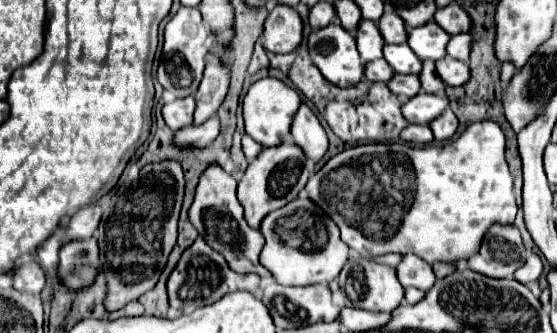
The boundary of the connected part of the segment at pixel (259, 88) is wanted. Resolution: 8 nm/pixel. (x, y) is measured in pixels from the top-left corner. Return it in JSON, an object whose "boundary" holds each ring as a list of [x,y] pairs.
{"boundary":[[[261,78],[251,84],[243,98],[243,118],[245,118],[245,130],[249,136],[253,136],[259,144],[269,146],[269,144],[281,144],[285,136],[291,132],[291,114],[295,108],[299,108],[301,98],[297,90],[289,88],[277,78]]]}

